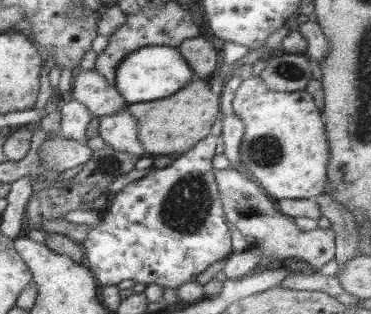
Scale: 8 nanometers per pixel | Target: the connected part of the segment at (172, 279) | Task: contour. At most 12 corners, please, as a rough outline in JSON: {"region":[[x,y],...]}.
{"region":[[221,137],[124,186],[81,243],[100,288],[232,253]]}

